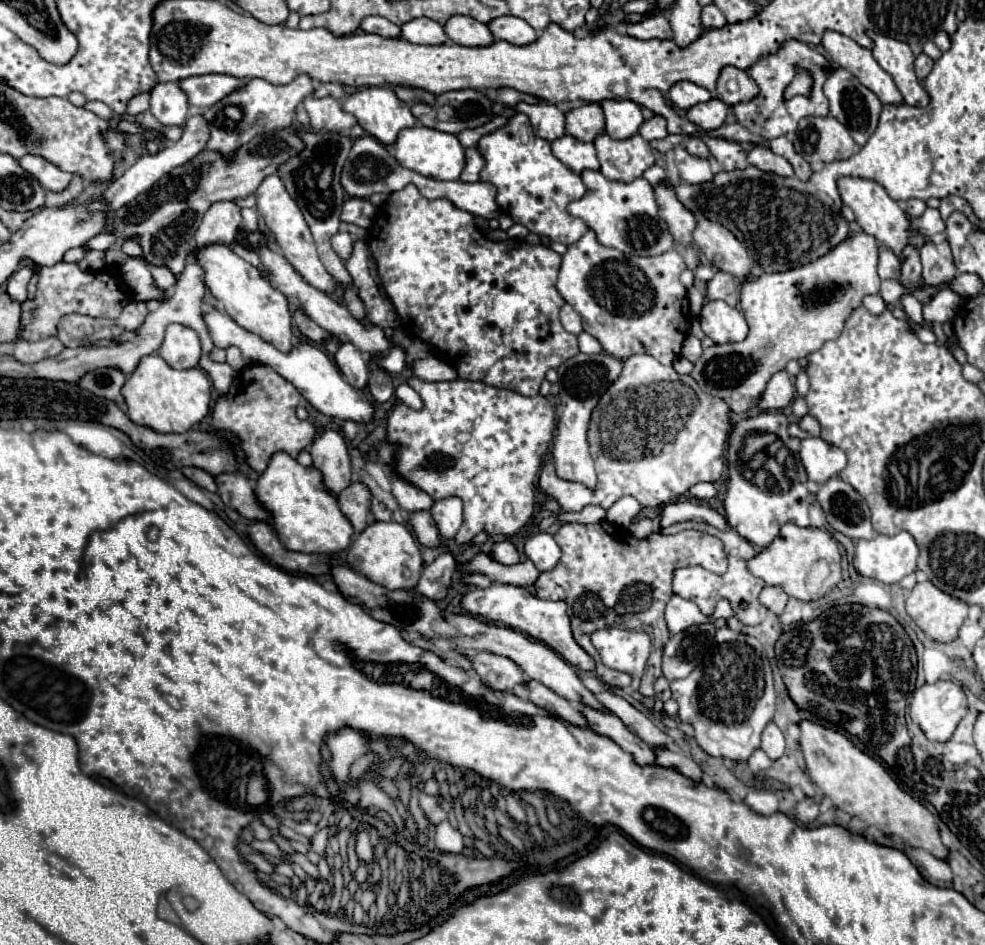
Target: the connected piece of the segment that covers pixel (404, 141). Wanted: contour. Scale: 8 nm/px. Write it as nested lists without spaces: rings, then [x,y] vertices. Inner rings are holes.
[[[412,126],[402,130],[396,140],[394,158],[398,158],[400,166],[406,166],[408,170],[438,180],[458,180],[460,172],[464,170],[464,148],[460,146],[458,138],[454,134],[430,130],[426,126]]]

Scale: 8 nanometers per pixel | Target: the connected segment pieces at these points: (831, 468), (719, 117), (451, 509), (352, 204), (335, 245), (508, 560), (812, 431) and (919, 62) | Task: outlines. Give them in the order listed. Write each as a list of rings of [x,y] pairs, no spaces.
[[[822,438],[802,440],[800,458],[808,478],[816,484],[830,480],[832,476],[838,476],[846,466],[846,454],[840,448],[824,442]]]
[[[712,98],[710,102],[692,106],[686,114],[686,118],[690,122],[694,122],[696,126],[700,126],[702,130],[708,130],[708,132],[720,128],[726,122],[726,116],[728,116],[728,106],[718,98]]]
[[[440,498],[434,500],[430,514],[438,526],[442,538],[454,538],[462,526],[462,500],[460,498]]]
[[[350,198],[344,202],[340,218],[344,222],[356,224],[360,228],[370,228],[374,224],[374,218],[376,218],[376,206],[364,198]]]
[[[338,232],[338,234],[334,234],[334,238],[330,240],[330,244],[332,244],[332,250],[334,250],[342,260],[348,260],[348,258],[350,258],[354,240],[352,240],[352,236],[350,236],[348,232]]]
[[[502,540],[502,542],[496,542],[492,546],[492,558],[500,564],[516,564],[518,562],[518,552],[516,548],[508,542],[508,540]]]
[[[804,416],[804,418],[798,422],[798,426],[800,426],[802,430],[806,430],[810,436],[820,436],[820,424],[818,424],[812,416]]]
[[[926,54],[916,56],[916,60],[914,60],[914,70],[916,70],[916,76],[918,76],[918,80],[920,80],[920,82],[930,74],[932,66],[934,66],[934,60],[932,60],[932,58],[928,58]]]

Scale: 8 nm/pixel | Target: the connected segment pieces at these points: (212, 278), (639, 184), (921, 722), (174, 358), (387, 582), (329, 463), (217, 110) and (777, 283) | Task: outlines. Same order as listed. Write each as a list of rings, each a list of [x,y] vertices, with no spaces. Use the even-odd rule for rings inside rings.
[[[208,244],[198,248],[194,256],[204,268],[206,286],[238,326],[274,344],[280,352],[288,352],[292,348],[292,314],[288,310],[286,298],[270,286],[268,278],[262,276],[260,270],[242,260],[228,244]]]
[[[584,170],[582,180],[586,194],[570,202],[568,212],[576,218],[582,218],[588,228],[596,232],[596,238],[602,246],[616,248],[630,256],[658,256],[672,248],[672,236],[668,234],[666,222],[658,214],[658,204],[654,200],[654,188],[644,178],[636,178],[630,184],[612,182],[604,178],[602,172]]]
[[[950,680],[924,684],[914,692],[910,702],[912,720],[932,742],[950,740],[966,710],[968,704],[962,686]]]
[[[170,324],[158,354],[172,368],[196,368],[200,360],[198,334],[182,324]]]
[[[374,522],[370,524],[348,550],[348,566],[370,578],[378,586],[386,586],[388,590],[414,590],[418,578],[422,576],[422,556],[414,536],[408,532],[406,526],[394,522]]]
[[[326,430],[324,434],[320,434],[312,442],[310,454],[314,466],[324,474],[324,484],[330,492],[340,494],[344,488],[352,484],[350,456],[340,432]]]
[[[300,74],[296,80],[292,80],[290,84],[284,84],[284,86],[274,86],[274,84],[258,80],[258,78],[246,82],[242,90],[226,96],[218,104],[204,110],[204,118],[208,120],[210,132],[212,132],[212,136],[206,144],[206,150],[214,150],[214,152],[222,154],[226,160],[232,160],[234,152],[240,146],[244,146],[246,142],[250,142],[254,136],[262,134],[262,132],[272,132],[278,128],[288,128],[294,122],[296,106],[306,96],[312,96],[312,94],[314,94],[314,82],[308,74]],[[230,110],[238,110],[240,116],[238,118],[230,116]]]
[[[850,234],[850,238],[830,250],[826,256],[788,272],[776,274],[762,274],[758,280],[748,280],[742,286],[740,306],[744,314],[748,314],[750,332],[746,340],[736,344],[722,344],[710,346],[704,350],[700,360],[694,364],[692,378],[702,386],[704,392],[712,396],[724,398],[732,412],[746,412],[758,404],[758,398],[764,394],[768,380],[786,368],[790,360],[800,360],[818,350],[826,340],[838,338],[844,328],[848,316],[862,306],[862,298],[868,294],[880,292],[880,276],[876,274],[878,264],[878,244],[874,238],[862,234]]]

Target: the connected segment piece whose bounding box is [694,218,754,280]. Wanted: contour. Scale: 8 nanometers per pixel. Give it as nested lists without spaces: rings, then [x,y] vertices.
[[[706,218],[698,220],[694,230],[694,244],[702,250],[704,258],[722,272],[734,274],[736,278],[746,278],[752,268],[752,256],[736,240],[736,236],[720,224]]]

